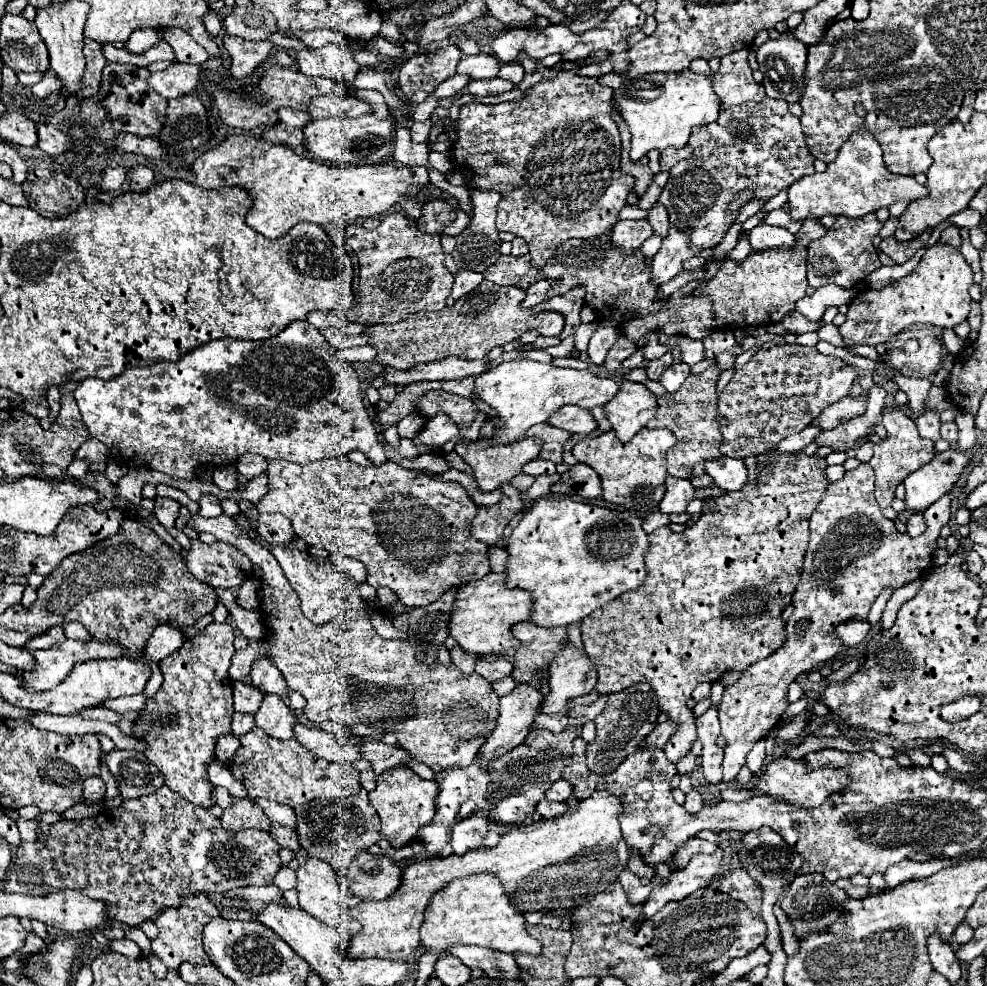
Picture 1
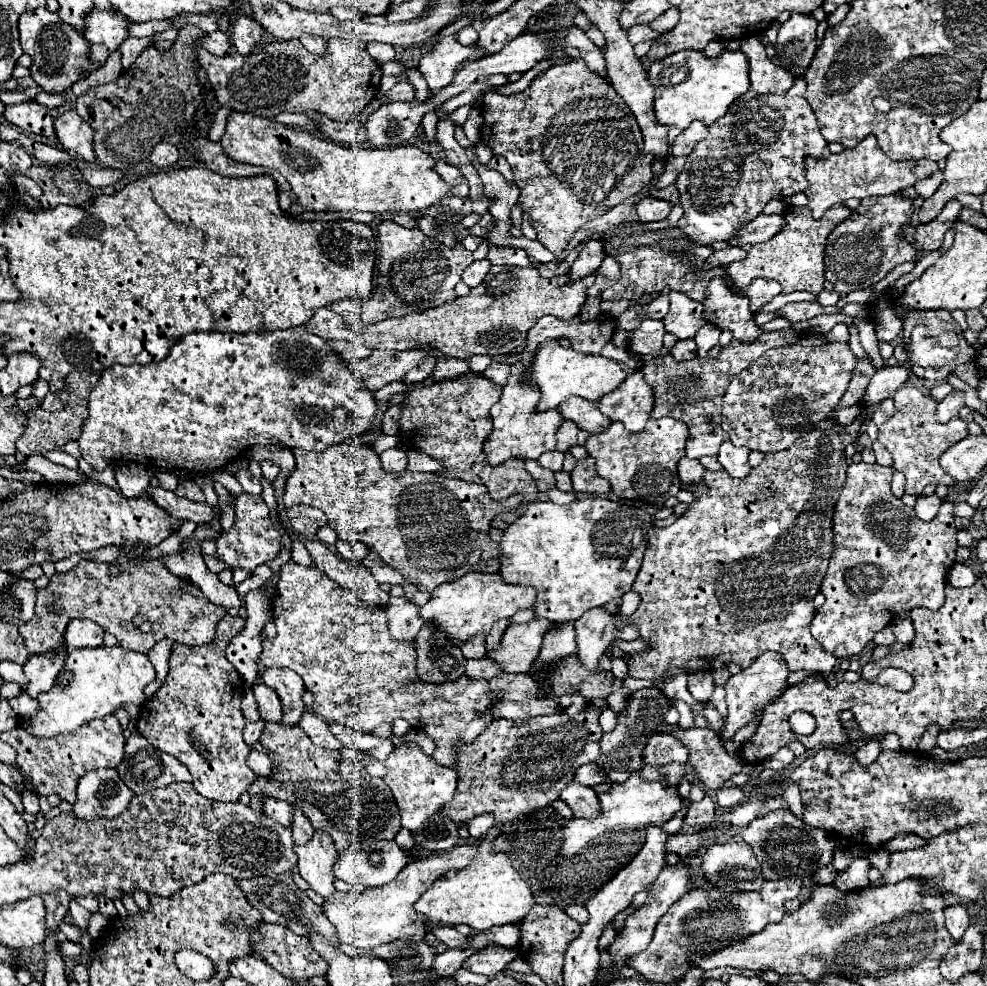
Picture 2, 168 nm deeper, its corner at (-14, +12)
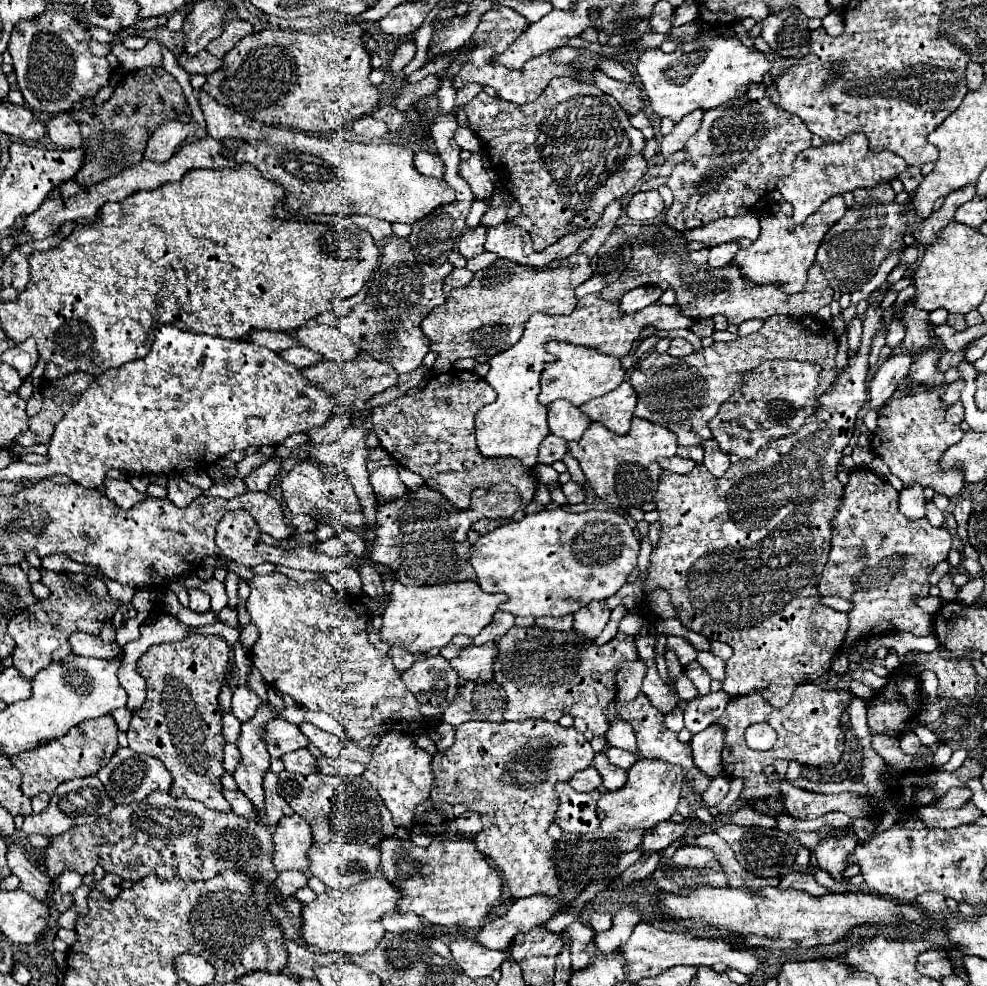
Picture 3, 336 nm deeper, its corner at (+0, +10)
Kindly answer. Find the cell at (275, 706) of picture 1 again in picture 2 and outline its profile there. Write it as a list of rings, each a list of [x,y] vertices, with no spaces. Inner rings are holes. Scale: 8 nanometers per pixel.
[[[254,684],[254,696],[258,700],[258,710],[260,716],[268,722],[278,722],[282,720],[284,712],[282,712],[282,702],[278,698],[278,694],[274,692],[274,688],[266,686],[266,684]]]

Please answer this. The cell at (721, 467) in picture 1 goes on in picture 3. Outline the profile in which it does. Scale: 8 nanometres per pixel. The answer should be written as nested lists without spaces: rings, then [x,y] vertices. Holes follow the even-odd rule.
[[[706,440],[702,444],[702,448],[704,448],[704,462],[702,464],[708,468],[710,474],[722,476],[730,466],[728,454],[724,450],[720,450],[720,446],[716,446],[716,440]]]

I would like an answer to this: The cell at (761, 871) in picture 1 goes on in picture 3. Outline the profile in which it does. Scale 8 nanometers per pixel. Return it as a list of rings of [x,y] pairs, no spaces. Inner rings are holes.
[[[724,824],[716,830],[718,836],[722,836],[734,850],[736,860],[748,870],[754,872],[756,876],[784,876],[788,872],[794,870],[794,856],[796,850],[800,848],[800,844],[786,832],[776,830],[768,830],[768,828],[760,828],[760,826],[736,826],[736,824]]]

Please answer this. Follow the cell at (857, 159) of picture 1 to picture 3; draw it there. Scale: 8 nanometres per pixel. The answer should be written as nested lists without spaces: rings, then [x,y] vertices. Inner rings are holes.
[[[854,132],[848,134],[842,142],[836,144],[824,142],[818,148],[810,146],[804,152],[800,152],[794,162],[794,172],[790,176],[780,178],[776,190],[784,196],[784,200],[788,200],[794,206],[794,222],[804,224],[804,220],[810,214],[814,214],[828,198],[836,194],[854,192],[856,188],[872,188],[880,180],[896,178],[906,168],[908,164],[900,156],[888,150],[872,152],[868,146],[868,136],[864,136],[864,132]]]

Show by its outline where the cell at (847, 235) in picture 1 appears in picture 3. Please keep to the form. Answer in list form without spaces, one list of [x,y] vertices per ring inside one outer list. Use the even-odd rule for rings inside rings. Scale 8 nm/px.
[[[878,182],[874,188],[860,188],[852,194],[858,206],[848,208],[844,218],[828,230],[816,254],[818,266],[836,292],[854,292],[862,288],[894,250],[904,248],[902,234],[906,230],[906,216],[900,214],[900,204],[894,200],[896,194],[890,182]]]

